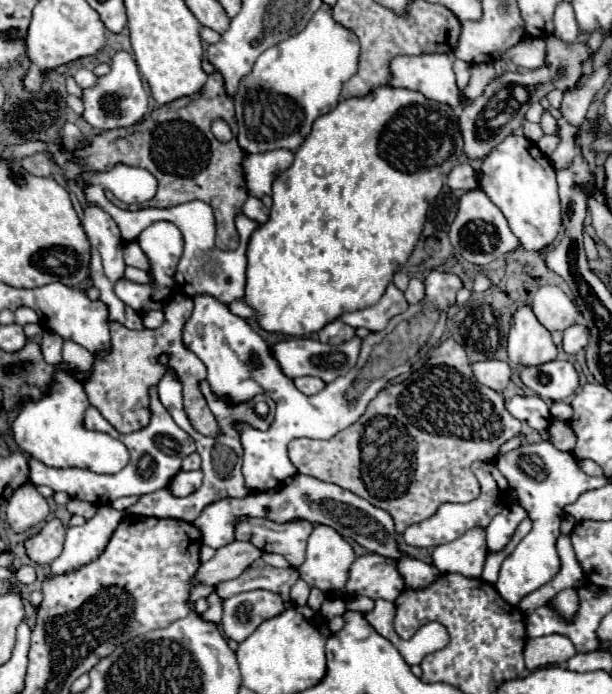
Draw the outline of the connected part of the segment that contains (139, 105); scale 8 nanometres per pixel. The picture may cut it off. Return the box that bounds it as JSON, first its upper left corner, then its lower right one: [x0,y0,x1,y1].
[84,52,148,130]

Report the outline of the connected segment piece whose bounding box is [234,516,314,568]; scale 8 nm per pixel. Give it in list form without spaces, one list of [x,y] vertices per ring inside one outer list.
[[[240,516],[234,528],[236,540],[252,542],[262,552],[282,554],[294,568],[298,568],[304,562],[306,540],[314,526],[306,520],[292,520],[284,526],[278,526],[264,518]]]

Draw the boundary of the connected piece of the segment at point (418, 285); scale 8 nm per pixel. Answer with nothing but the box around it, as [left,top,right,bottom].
[404,278,424,304]

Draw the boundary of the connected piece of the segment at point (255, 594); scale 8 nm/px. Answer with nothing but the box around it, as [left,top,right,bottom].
[222,590,284,642]

